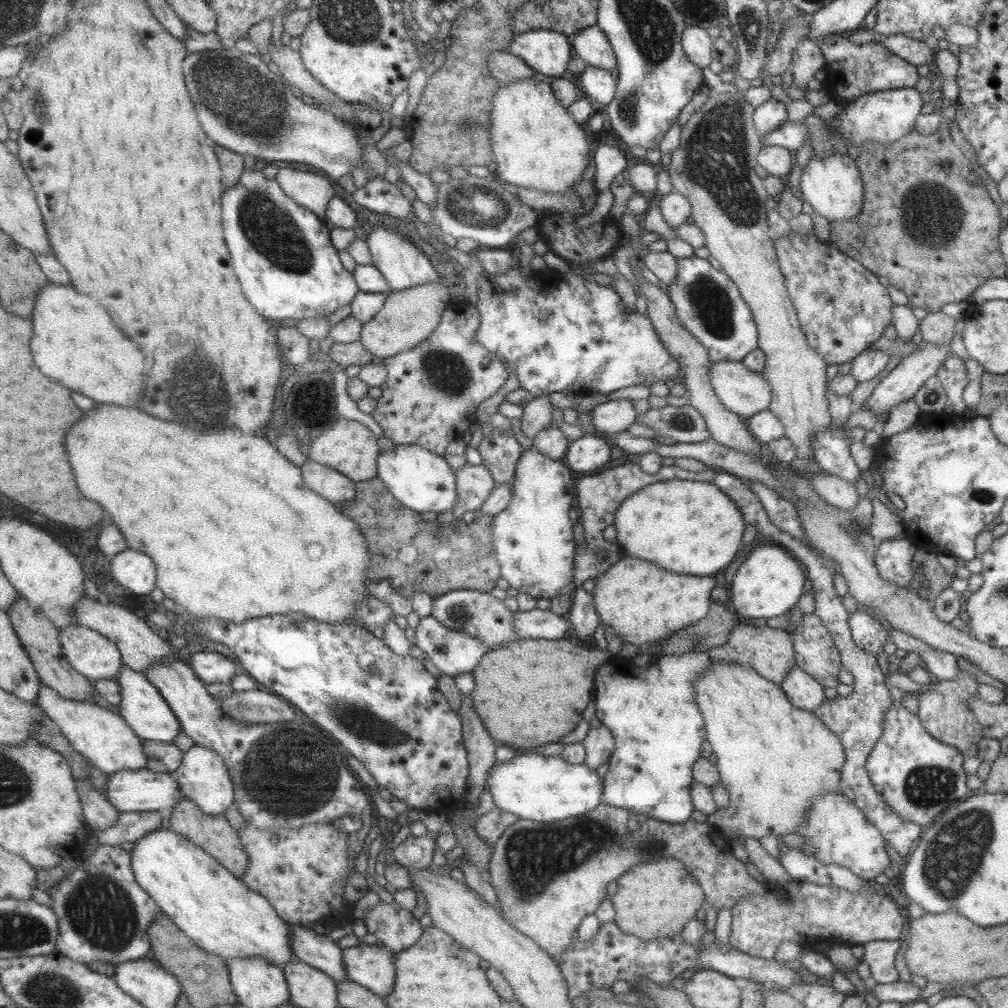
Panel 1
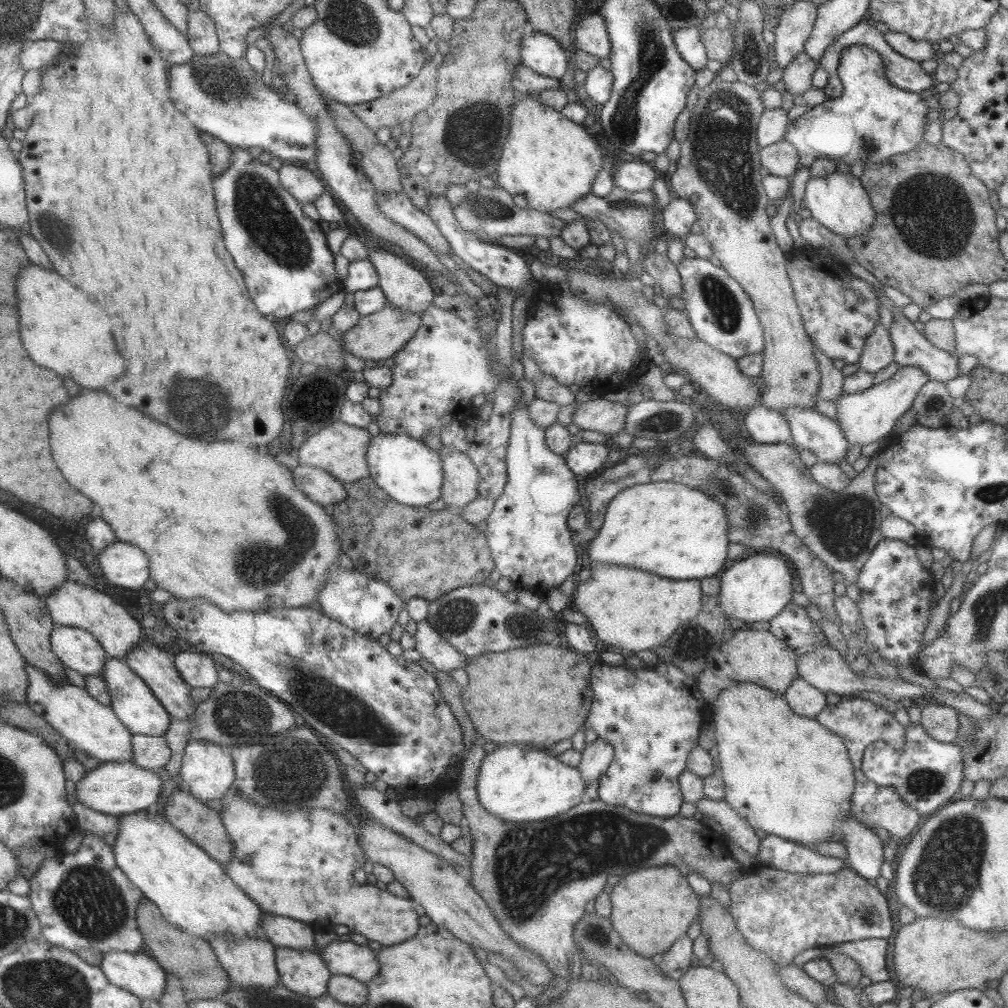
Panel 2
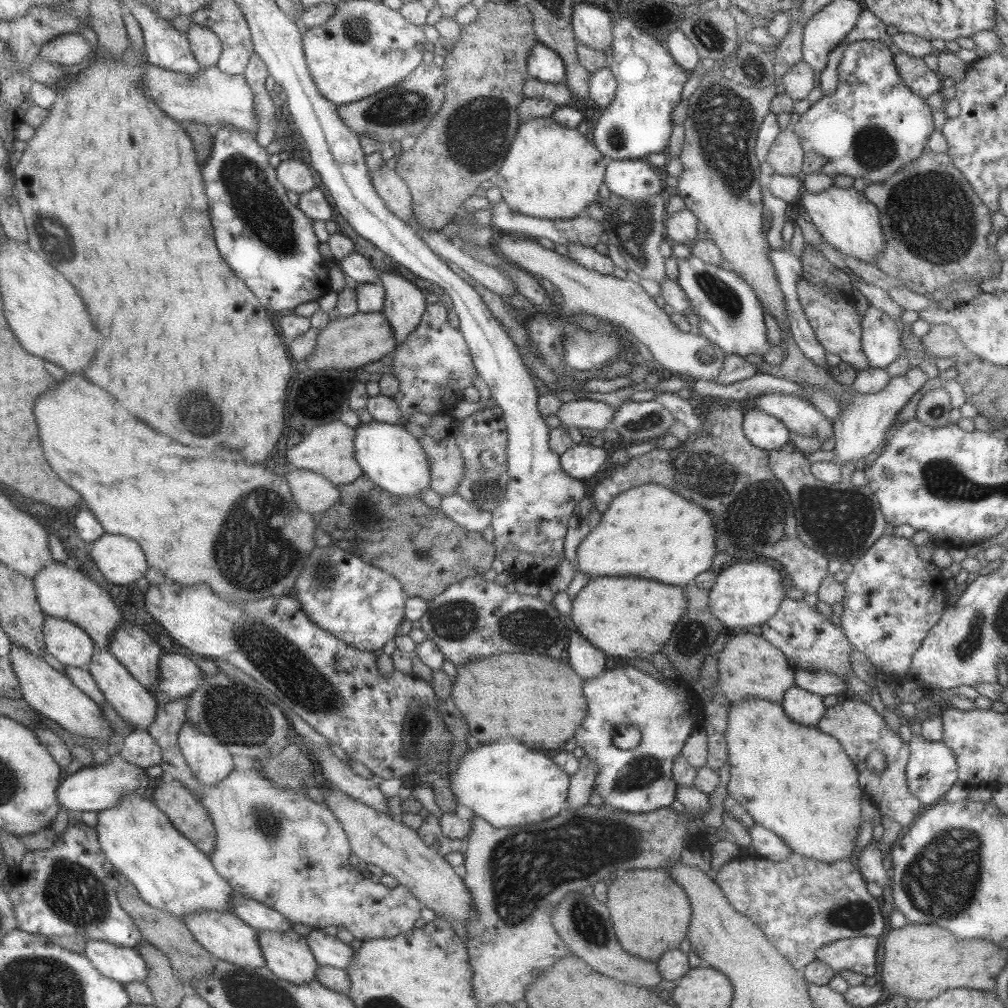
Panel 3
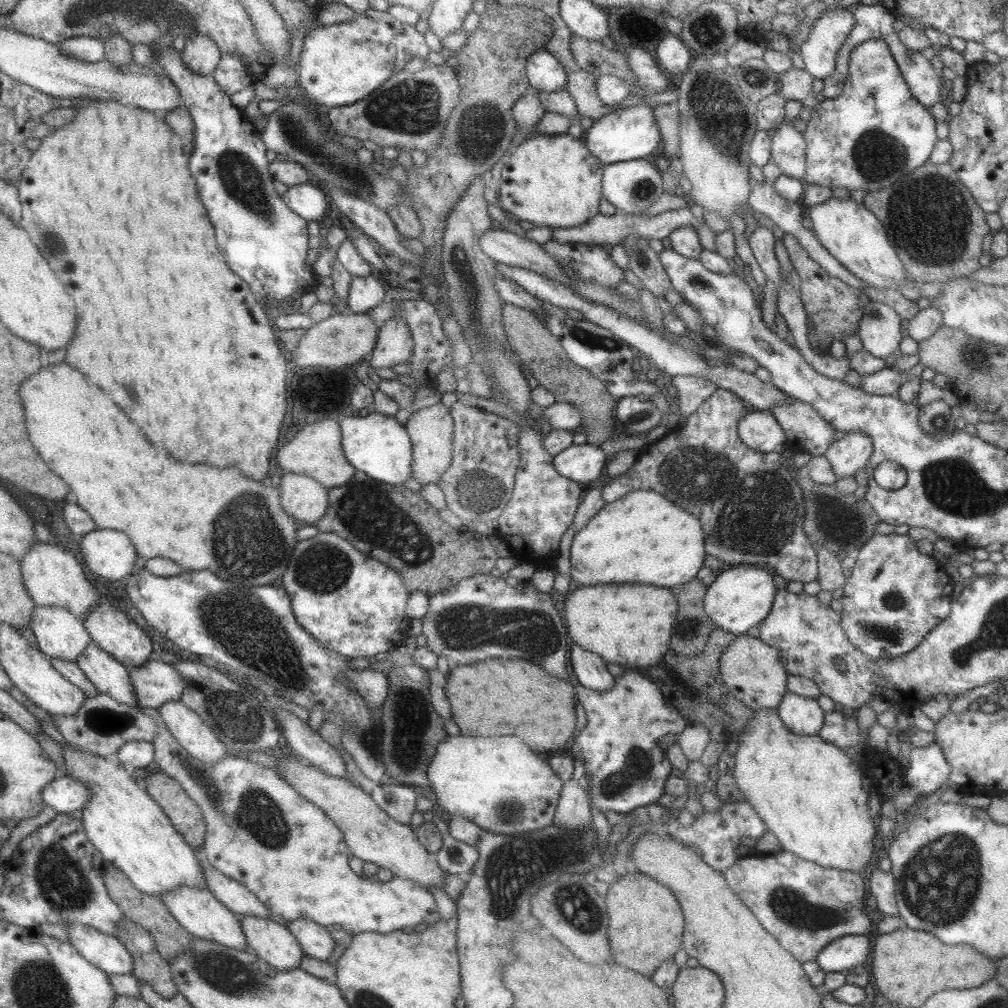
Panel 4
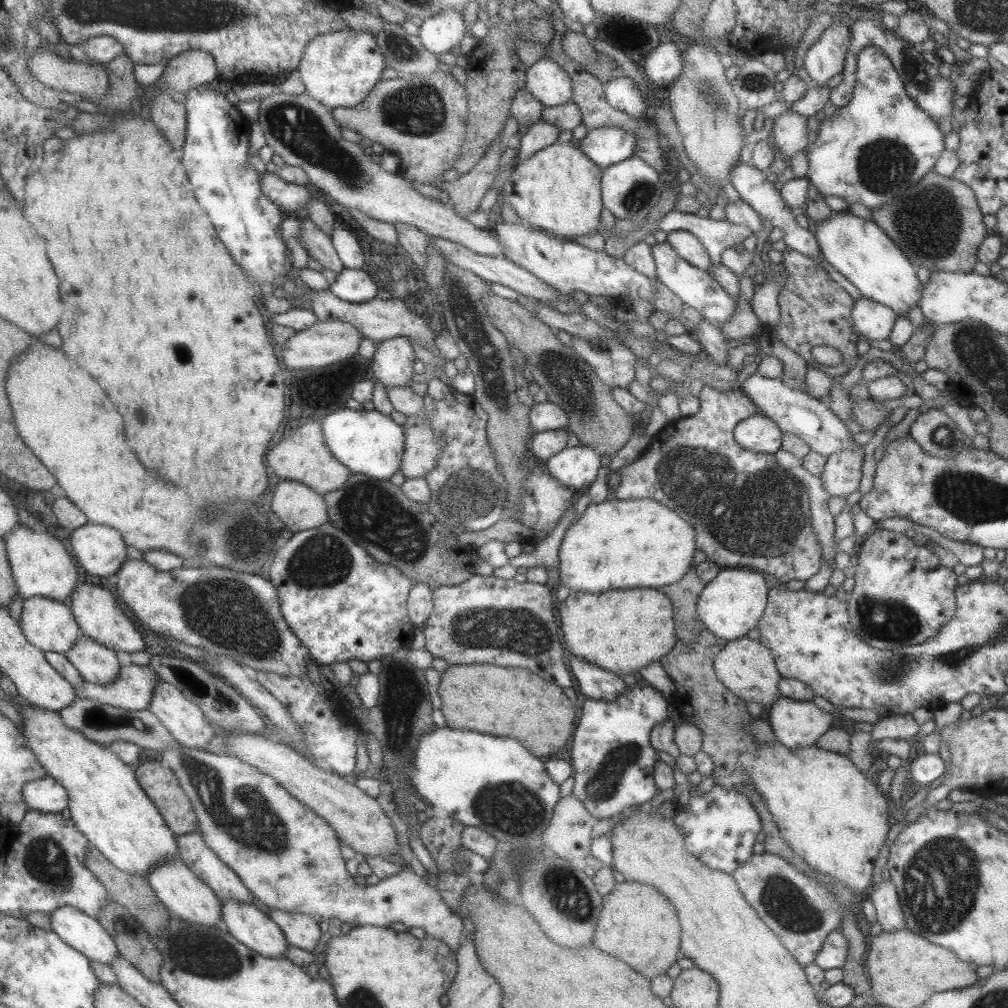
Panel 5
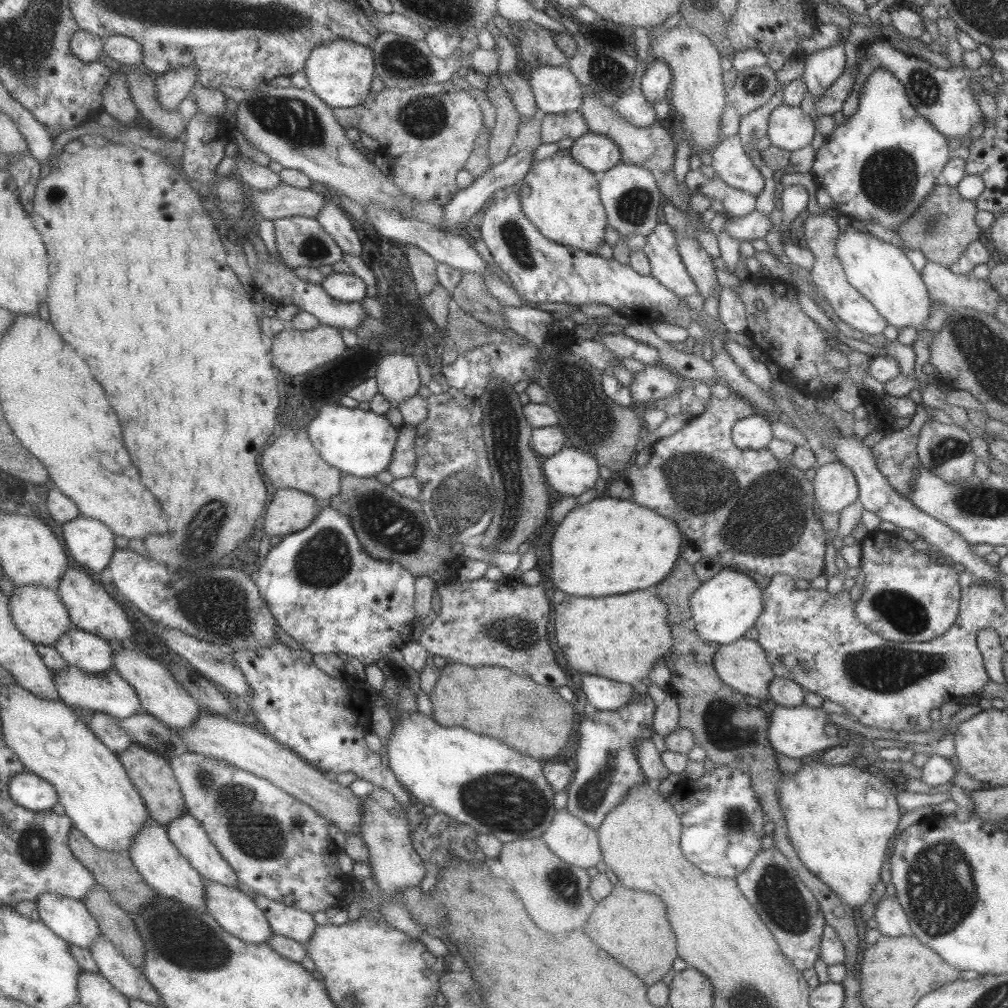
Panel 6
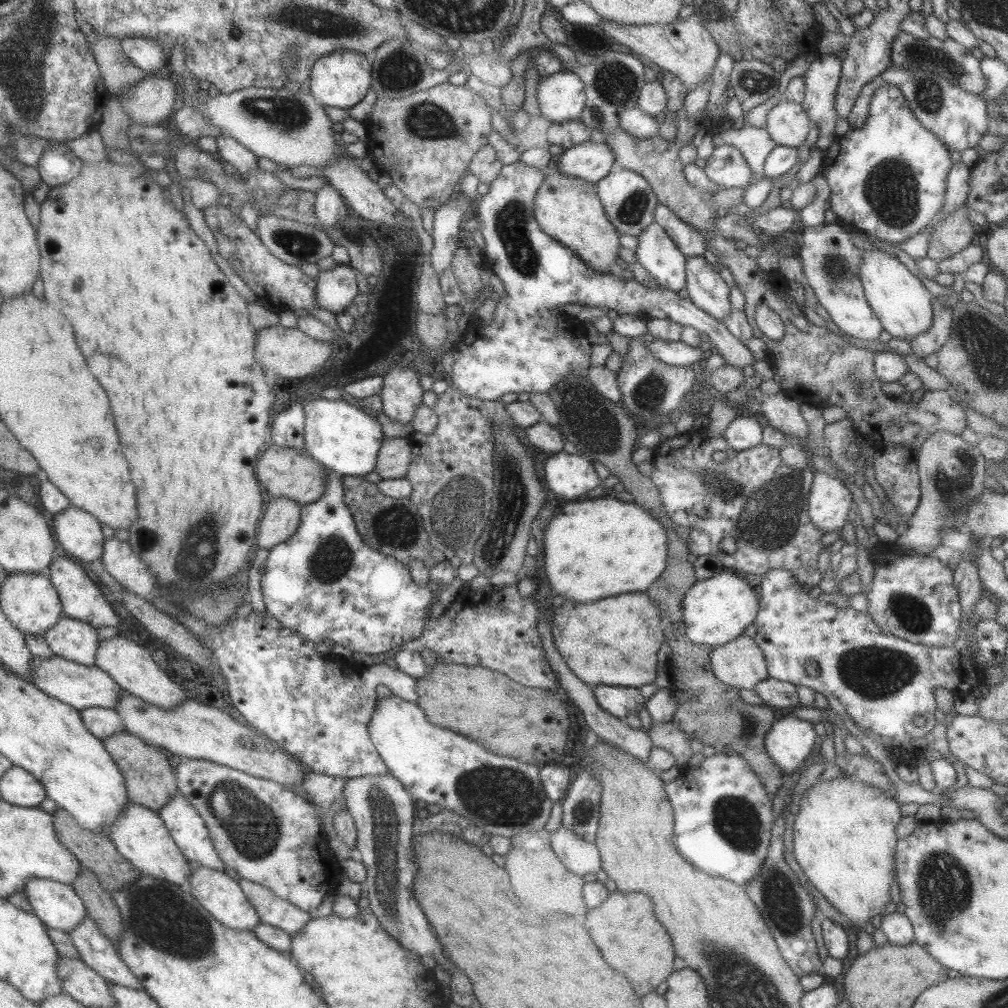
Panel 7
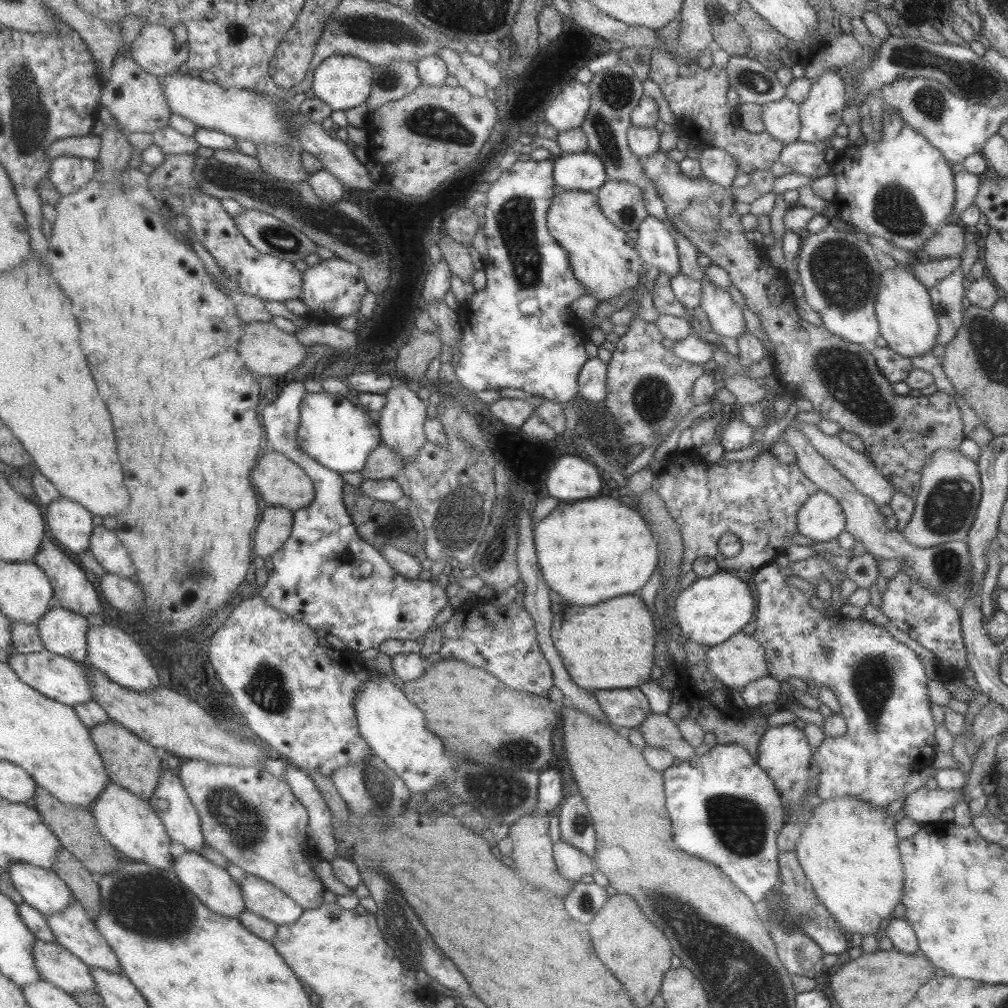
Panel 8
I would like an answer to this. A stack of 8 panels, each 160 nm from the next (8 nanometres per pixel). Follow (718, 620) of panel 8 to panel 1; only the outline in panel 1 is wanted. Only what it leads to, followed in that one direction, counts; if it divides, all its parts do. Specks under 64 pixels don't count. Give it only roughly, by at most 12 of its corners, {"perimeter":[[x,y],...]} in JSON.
{"perimeter":[[777,544],[755,548],[729,585],[737,619],[786,614],[804,567]]}

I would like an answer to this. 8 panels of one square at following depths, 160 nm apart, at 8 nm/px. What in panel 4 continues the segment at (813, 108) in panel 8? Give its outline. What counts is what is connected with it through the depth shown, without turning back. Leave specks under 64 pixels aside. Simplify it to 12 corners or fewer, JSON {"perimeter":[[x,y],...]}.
{"perimeter":[[846,9],[815,19],[798,48],[803,70],[819,80],[834,71],[854,24]]}

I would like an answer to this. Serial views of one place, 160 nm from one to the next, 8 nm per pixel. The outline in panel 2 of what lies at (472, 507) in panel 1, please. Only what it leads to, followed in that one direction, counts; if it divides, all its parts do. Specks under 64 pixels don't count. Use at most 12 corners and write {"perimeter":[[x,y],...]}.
{"perimeter":[[454,447],[438,450],[448,508],[478,497],[478,474]]}

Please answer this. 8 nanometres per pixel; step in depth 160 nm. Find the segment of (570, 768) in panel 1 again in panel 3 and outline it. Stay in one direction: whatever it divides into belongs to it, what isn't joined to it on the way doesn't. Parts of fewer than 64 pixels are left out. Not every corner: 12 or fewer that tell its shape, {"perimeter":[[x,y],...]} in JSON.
{"perimeter":[[515,738],[467,750],[456,804],[495,828],[557,816],[570,775]]}

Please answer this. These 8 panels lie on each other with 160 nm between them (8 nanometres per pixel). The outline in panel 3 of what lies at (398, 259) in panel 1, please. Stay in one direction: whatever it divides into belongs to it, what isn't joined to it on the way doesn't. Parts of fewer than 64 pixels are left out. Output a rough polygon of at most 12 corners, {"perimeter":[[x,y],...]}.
{"perimeter":[[379,274],[383,316],[396,346],[415,330],[425,301],[417,286]]}

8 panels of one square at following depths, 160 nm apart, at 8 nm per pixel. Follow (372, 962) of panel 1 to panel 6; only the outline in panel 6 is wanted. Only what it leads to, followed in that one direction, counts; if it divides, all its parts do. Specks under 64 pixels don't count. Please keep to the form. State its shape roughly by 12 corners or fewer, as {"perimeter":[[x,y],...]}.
{"perimeter":[[259,893],[252,901],[273,933],[301,944],[316,925],[312,914]]}

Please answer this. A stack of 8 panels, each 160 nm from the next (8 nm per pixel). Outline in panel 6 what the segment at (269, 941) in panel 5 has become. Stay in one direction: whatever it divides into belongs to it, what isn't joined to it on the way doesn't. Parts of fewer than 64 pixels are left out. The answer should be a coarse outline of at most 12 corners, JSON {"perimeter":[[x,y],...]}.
{"perimeter":[[205,881],[204,910],[253,944],[273,934],[252,898]]}

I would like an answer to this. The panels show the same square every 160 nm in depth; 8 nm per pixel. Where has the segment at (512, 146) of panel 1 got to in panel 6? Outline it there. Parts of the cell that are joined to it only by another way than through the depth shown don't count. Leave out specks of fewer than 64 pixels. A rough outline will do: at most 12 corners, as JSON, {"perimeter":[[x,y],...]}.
{"perimeter":[[558,150],[519,182],[523,214],[553,242],[596,254],[595,176]]}

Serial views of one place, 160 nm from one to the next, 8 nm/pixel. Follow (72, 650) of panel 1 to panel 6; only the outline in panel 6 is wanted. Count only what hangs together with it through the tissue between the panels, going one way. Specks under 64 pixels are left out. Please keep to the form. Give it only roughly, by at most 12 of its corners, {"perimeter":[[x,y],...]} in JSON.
{"perimeter":[[14,585],[15,629],[35,644],[75,628],[55,589]]}

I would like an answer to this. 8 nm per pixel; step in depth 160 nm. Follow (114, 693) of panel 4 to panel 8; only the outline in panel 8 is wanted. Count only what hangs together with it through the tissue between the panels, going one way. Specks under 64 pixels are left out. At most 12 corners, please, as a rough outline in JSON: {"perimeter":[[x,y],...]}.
{"perimeter":[[52,604],[36,630],[43,648],[86,661],[86,618]]}

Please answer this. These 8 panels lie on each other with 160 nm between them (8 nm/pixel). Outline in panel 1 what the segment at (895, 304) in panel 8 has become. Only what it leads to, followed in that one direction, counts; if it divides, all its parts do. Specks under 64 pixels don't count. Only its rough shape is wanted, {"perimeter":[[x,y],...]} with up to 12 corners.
{"perimeter":[[847,154],[811,156],[799,197],[828,222],[859,215],[862,181]]}

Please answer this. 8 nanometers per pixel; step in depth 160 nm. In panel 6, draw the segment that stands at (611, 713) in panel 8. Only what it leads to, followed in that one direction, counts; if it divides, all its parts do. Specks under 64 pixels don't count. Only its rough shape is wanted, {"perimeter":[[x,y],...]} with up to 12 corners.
{"perimeter":[[585,674],[581,690],[596,710],[630,702],[632,685]]}

